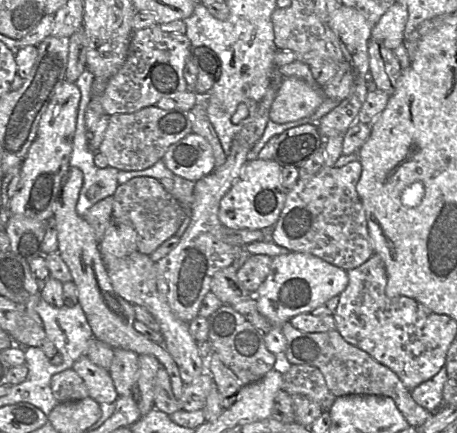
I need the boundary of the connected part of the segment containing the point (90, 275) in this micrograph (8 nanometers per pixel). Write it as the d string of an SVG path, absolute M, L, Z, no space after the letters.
M70 167L63 180L53 212L53 223L58 239L57 251L68 266L72 281L77 287L78 304L81 305L86 315L93 337L105 342L113 349L121 348L133 351L138 355L154 356L166 369L170 377L172 391L175 397L180 400L185 384L180 377L176 362L163 344L150 341L134 329L135 306L119 296L113 289L94 231L76 212L82 184L82 171L76 167Z

